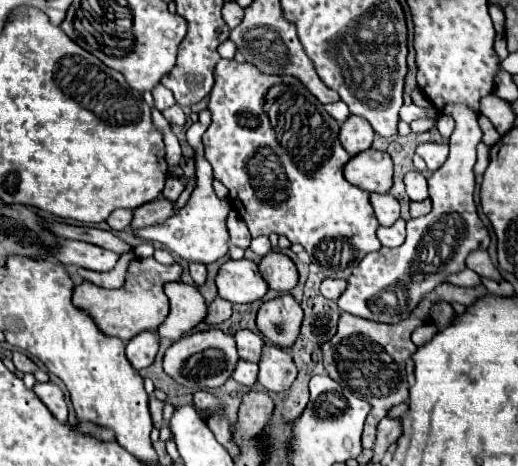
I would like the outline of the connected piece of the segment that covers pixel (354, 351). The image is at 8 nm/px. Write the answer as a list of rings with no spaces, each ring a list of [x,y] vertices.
[[[441,284],[435,288],[431,294],[423,298],[423,302],[411,312],[409,318],[401,320],[399,324],[381,324],[381,322],[369,322],[357,316],[351,316],[347,312],[341,314],[339,318],[339,330],[337,334],[323,344],[323,364],[327,374],[339,382],[343,388],[351,390],[355,396],[367,400],[373,408],[365,420],[365,430],[363,430],[363,448],[373,448],[375,444],[375,434],[377,434],[377,424],[381,418],[387,416],[387,412],[409,400],[409,384],[407,384],[407,374],[405,374],[405,362],[411,358],[417,350],[417,346],[411,342],[411,334],[427,324],[429,314],[433,304],[437,302],[459,302],[463,306],[471,306],[473,302],[485,298],[489,292],[485,286],[479,288],[461,288],[453,284]]]

